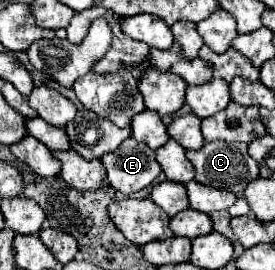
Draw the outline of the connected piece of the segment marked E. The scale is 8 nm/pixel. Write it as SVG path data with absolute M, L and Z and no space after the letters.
M129 138L115 152L103 156L101 162L107 170L107 182L123 194L131 194L153 184L161 174L155 152L135 138Z

